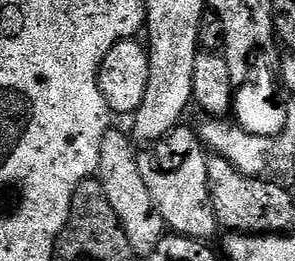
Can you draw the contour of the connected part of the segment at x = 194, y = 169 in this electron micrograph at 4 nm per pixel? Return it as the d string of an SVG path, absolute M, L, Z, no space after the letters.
M177 126L171 128L164 135L164 139L159 141L155 146L148 146L137 155L138 170L142 170L142 178L146 182L146 188L150 190L150 196L154 198L156 209L165 225L175 235L189 236L191 240L199 240L201 242L211 241L211 236L218 232L216 223L216 215L214 214L214 206L210 202L210 184L208 182L208 157L205 145L198 137L195 127L184 128L185 126Z

